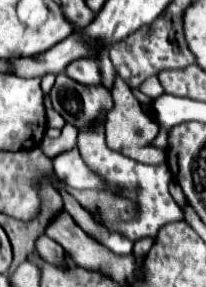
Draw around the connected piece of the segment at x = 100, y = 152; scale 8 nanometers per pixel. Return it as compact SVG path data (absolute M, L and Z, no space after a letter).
M98 125L96 127L88 127L88 129L78 133L78 151L84 157L84 161L90 165L92 171L102 175L108 183L112 183L112 187L118 187L118 185L122 187L120 195L130 197L136 203L140 203L140 215L138 215L136 221L132 221L132 223L118 223L118 225L116 223L114 225L106 225L108 229L120 231L128 239L138 241L142 235L146 235L150 239L156 239L156 233L164 225L176 223L176 221L184 221L182 209L176 205L176 201L172 199L172 195L168 191L168 185L172 181L172 173L170 173L166 163L142 165L142 163L136 163L136 161L132 161L132 159L108 149L108 145L104 141L104 129L98 129Z

